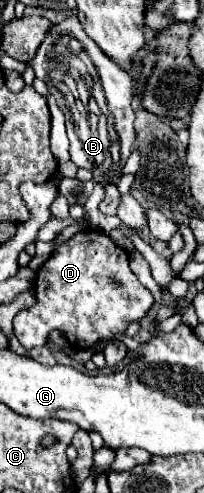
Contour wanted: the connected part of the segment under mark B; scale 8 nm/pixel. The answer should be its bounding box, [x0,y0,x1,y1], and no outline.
[31,16,135,184]

